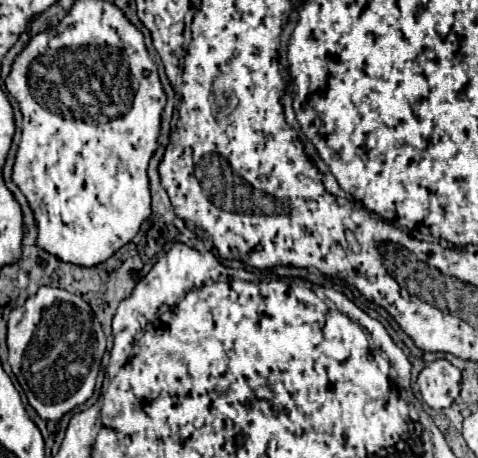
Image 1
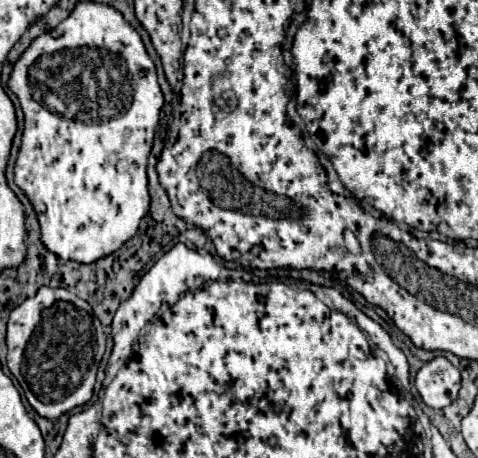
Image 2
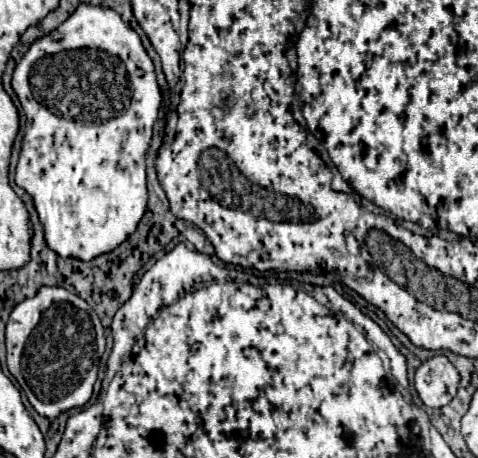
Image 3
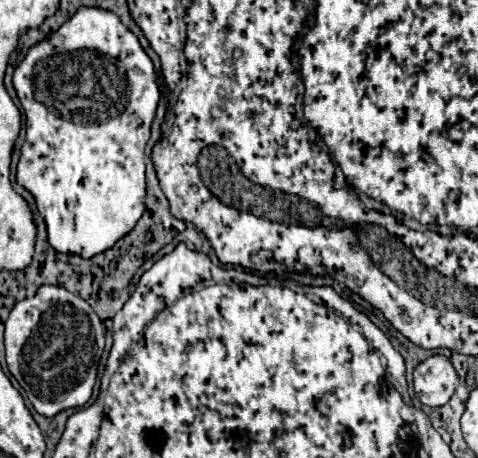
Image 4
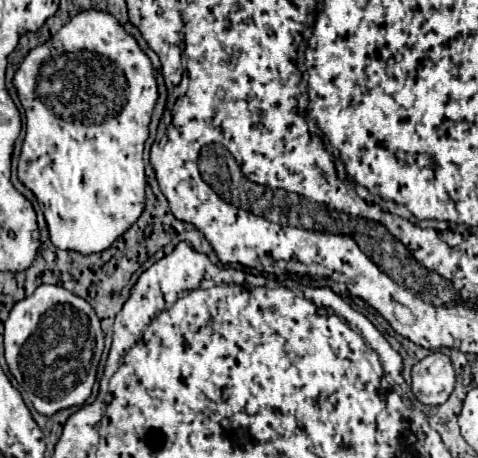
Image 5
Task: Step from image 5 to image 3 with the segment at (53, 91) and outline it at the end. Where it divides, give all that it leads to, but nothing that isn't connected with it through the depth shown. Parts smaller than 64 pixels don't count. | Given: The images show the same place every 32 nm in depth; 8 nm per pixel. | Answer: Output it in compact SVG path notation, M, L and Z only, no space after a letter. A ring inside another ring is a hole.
M80 4L66 22L62 22L56 30L50 34L38 38L32 42L28 52L22 56L22 60L16 64L12 74L12 88L24 108L26 114L26 128L24 128L24 140L20 150L20 160L16 166L16 184L24 188L36 206L36 212L40 216L40 224L44 228L44 240L50 250L54 250L62 258L78 258L82 262L90 262L102 254L108 254L116 250L124 240L128 240L142 220L146 208L148 208L148 190L146 190L146 152L152 142L152 128L158 120L158 110L162 106L162 94L156 82L154 62L146 54L140 36L116 14L112 8L106 6L94 6L94 4Z

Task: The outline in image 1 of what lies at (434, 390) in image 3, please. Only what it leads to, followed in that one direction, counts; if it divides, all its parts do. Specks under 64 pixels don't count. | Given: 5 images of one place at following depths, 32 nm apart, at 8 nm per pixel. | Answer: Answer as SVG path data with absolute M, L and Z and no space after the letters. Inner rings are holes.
M436 360L420 372L416 384L424 402L430 408L442 410L452 406L452 402L460 396L462 374L448 360Z

